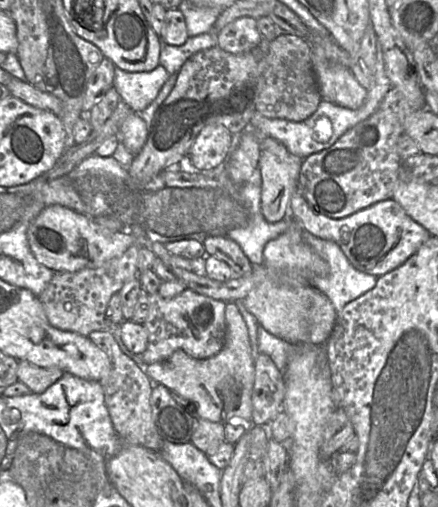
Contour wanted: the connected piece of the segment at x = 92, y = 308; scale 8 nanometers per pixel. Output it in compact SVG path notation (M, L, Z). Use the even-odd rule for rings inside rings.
M131 228L133 244L121 255L106 261L97 268L83 268L74 272L54 272L44 291L38 296L48 322L55 328L88 336L94 331L108 330L113 326L106 317L111 296L138 275L138 253L143 247L138 237L145 237L138 228Z

